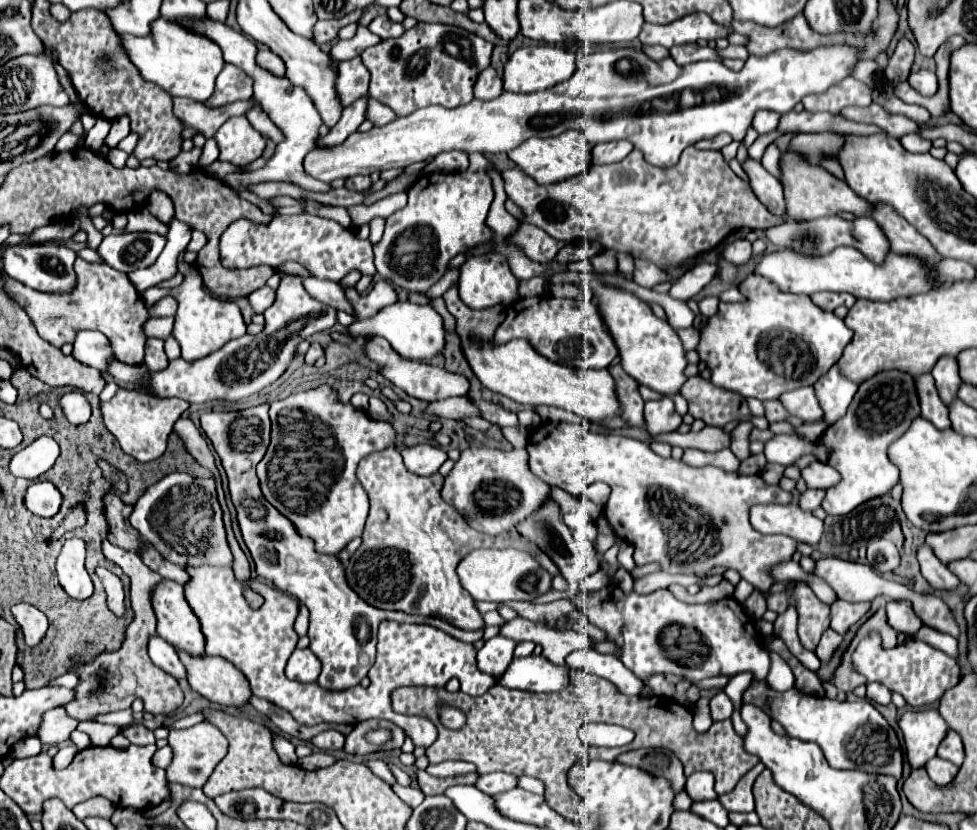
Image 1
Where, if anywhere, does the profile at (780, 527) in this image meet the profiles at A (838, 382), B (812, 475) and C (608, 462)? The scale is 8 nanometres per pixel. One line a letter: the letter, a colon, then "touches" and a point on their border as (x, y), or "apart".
A: apart
B: apart
C: touches (762, 532)

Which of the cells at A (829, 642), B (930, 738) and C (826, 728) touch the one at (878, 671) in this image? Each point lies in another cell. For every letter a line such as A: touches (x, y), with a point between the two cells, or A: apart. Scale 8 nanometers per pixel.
A: apart
B: touches (918, 708)
C: apart

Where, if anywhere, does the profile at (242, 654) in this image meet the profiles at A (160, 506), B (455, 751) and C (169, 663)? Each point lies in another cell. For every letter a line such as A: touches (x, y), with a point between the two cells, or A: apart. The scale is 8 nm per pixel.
A: touches (208, 565)
B: touches (416, 715)
C: apart

